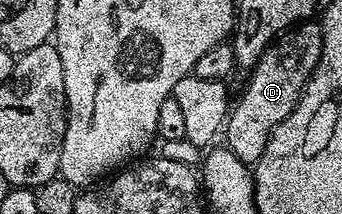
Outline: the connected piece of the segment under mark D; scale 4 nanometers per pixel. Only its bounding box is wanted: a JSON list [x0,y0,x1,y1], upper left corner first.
[226,21,322,165]

